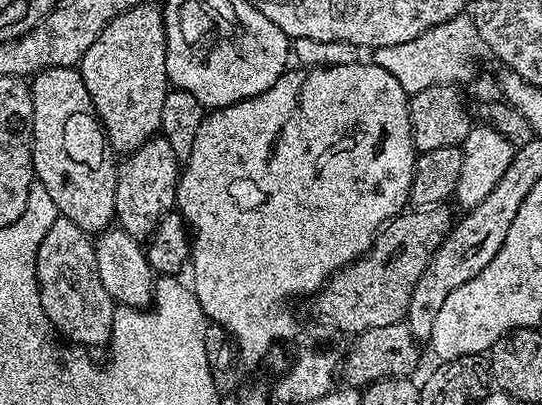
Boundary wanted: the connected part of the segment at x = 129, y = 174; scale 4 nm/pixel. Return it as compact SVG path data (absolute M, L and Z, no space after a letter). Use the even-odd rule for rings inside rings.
M157 133L145 141L141 147L127 152L119 160L116 169L116 217L119 230L130 233L130 237L144 241L153 233L163 215L168 214L176 205L176 182L180 179L182 161L174 153L170 141Z

